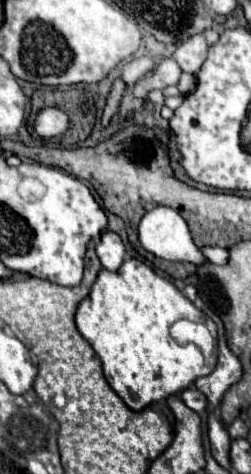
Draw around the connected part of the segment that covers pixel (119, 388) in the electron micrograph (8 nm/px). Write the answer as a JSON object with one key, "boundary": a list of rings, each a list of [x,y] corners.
{"boundary":[[[137,258],[126,259],[114,273],[102,269],[94,291],[90,291],[76,311],[76,327],[100,357],[106,381],[114,383],[112,389],[134,411],[142,411],[152,401],[184,391],[198,377],[212,371],[196,345],[180,347],[170,337],[168,329],[178,319],[204,319],[204,323],[212,323],[170,279]]]}

